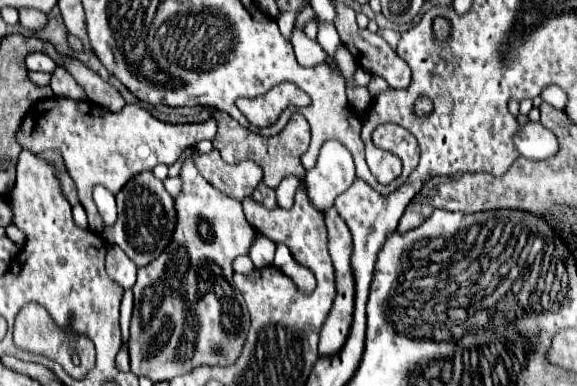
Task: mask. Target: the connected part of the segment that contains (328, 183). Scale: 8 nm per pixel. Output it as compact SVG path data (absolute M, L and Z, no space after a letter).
M327 140L321 146L317 164L301 178L309 200L321 212L333 206L333 200L345 192L355 180L355 164L351 152L339 140Z

